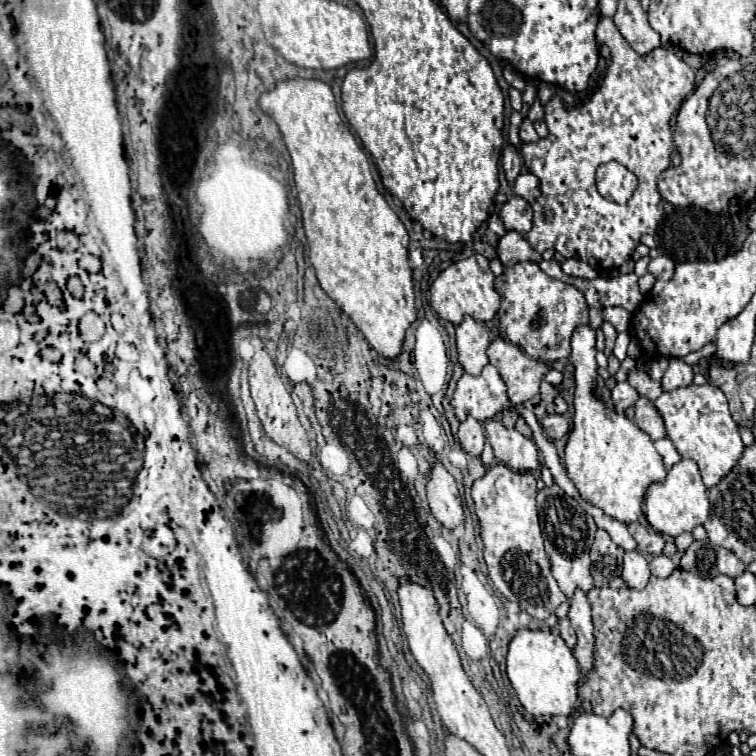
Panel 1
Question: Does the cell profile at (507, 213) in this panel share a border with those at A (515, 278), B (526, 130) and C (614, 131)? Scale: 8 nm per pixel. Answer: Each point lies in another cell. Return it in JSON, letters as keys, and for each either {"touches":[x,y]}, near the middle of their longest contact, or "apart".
{"A":"apart","B":"apart","C":{"touches":[532,220]}}

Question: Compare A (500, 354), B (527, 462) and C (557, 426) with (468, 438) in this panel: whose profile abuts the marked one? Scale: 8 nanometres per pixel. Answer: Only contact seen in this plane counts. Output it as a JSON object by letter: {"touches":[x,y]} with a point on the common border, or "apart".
{"A":"apart","B":{"touches":[484,433]},"C":"apart"}

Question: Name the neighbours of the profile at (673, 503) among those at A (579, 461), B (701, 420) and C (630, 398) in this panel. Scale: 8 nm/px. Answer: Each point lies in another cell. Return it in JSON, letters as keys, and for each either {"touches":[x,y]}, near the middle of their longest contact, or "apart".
{"A":{"touches":[648,489]},"B":{"touches":[698,470]},"C":"apart"}

